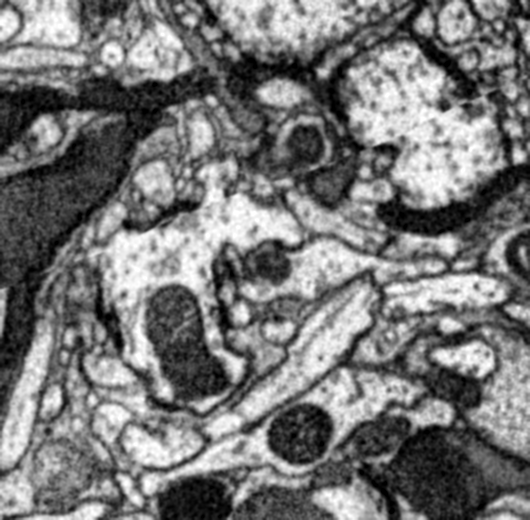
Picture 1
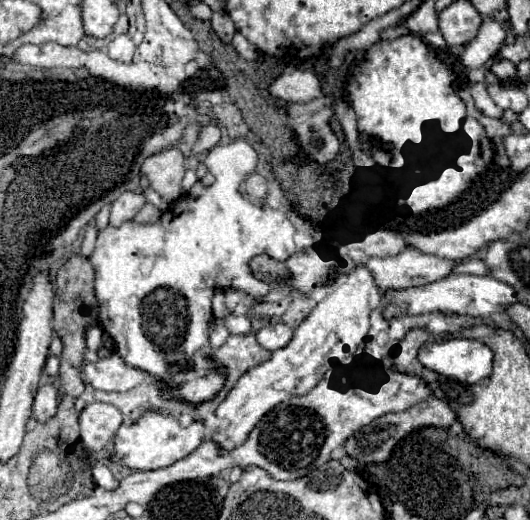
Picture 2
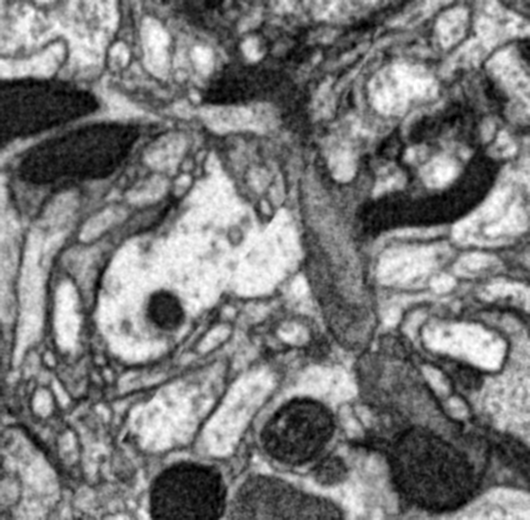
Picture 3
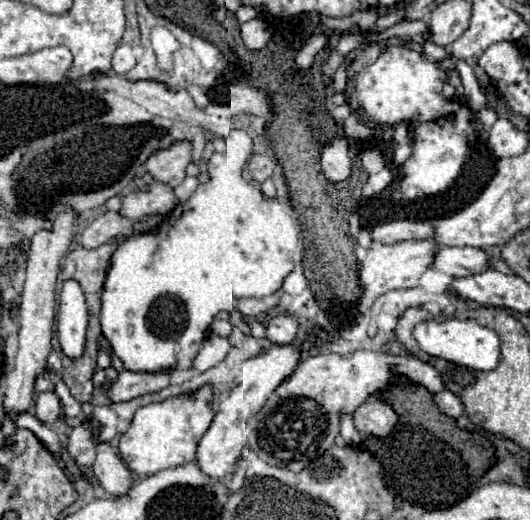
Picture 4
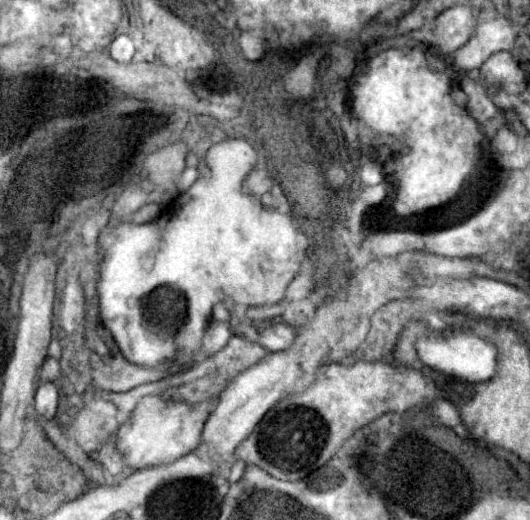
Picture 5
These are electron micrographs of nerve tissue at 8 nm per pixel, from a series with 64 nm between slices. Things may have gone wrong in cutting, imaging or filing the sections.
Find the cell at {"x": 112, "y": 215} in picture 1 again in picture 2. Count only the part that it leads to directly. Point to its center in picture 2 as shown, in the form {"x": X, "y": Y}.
{"x": 129, "y": 204}

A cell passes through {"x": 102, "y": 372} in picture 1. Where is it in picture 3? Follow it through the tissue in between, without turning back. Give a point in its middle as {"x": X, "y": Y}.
{"x": 134, "y": 380}

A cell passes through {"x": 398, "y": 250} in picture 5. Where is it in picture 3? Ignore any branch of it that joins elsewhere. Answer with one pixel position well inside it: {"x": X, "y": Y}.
{"x": 417, "y": 231}

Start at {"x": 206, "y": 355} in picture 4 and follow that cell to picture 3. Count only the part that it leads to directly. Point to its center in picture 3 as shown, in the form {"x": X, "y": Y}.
{"x": 219, "y": 332}

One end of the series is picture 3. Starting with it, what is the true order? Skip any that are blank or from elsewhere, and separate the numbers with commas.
3, 4, 5, 2, 1

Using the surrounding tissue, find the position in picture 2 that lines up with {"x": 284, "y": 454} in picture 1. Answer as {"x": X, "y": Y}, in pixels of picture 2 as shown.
{"x": 276, "y": 458}

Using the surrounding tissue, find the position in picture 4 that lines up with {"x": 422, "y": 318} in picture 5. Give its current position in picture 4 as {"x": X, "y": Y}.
{"x": 422, "y": 308}

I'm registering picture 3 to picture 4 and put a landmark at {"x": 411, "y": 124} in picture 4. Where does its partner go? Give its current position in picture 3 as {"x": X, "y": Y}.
{"x": 416, "y": 126}

